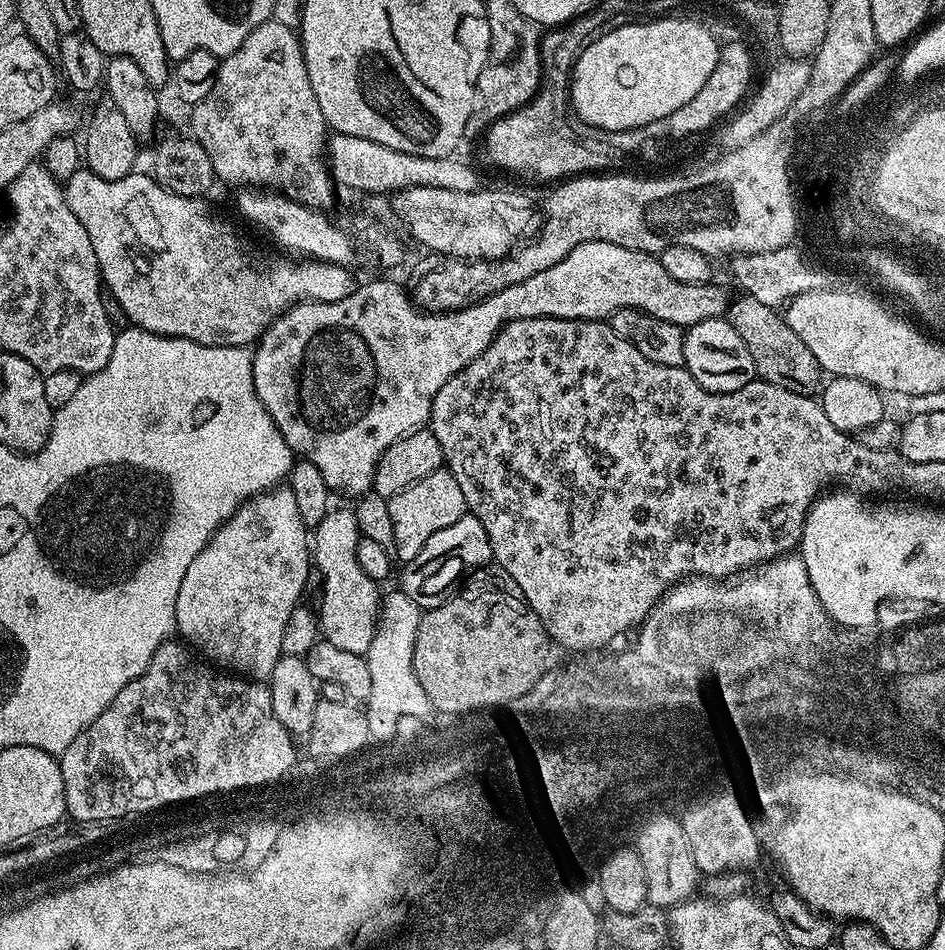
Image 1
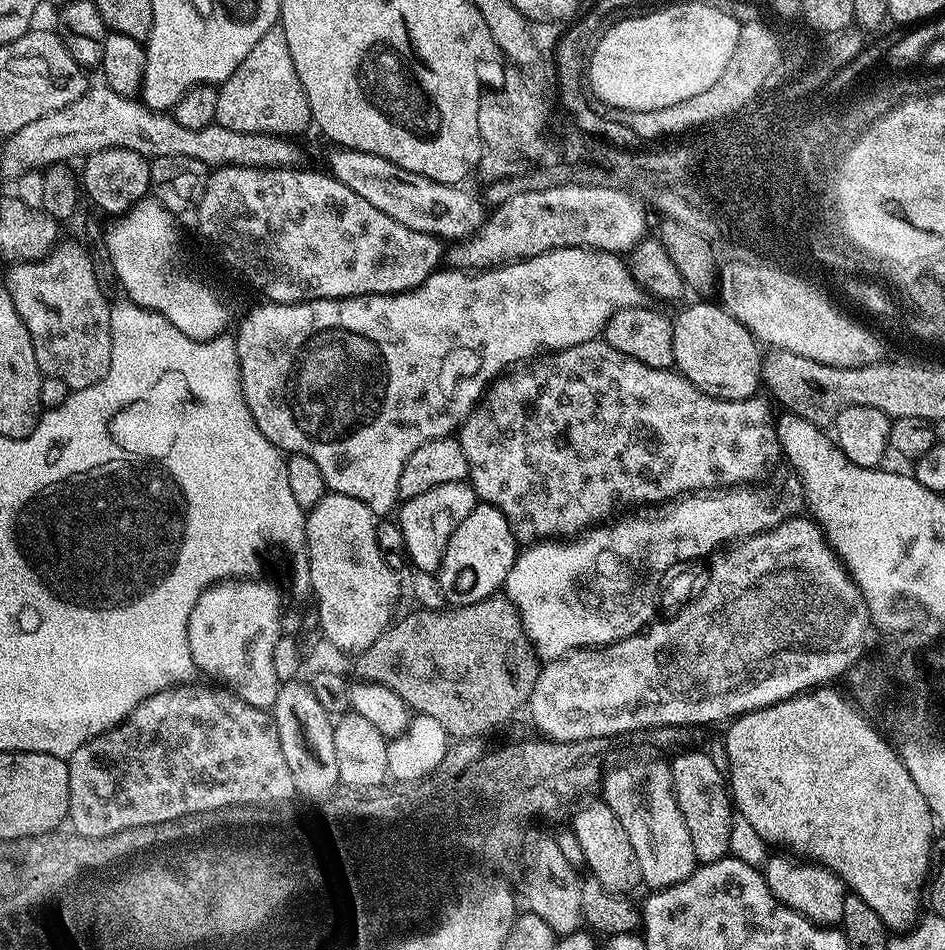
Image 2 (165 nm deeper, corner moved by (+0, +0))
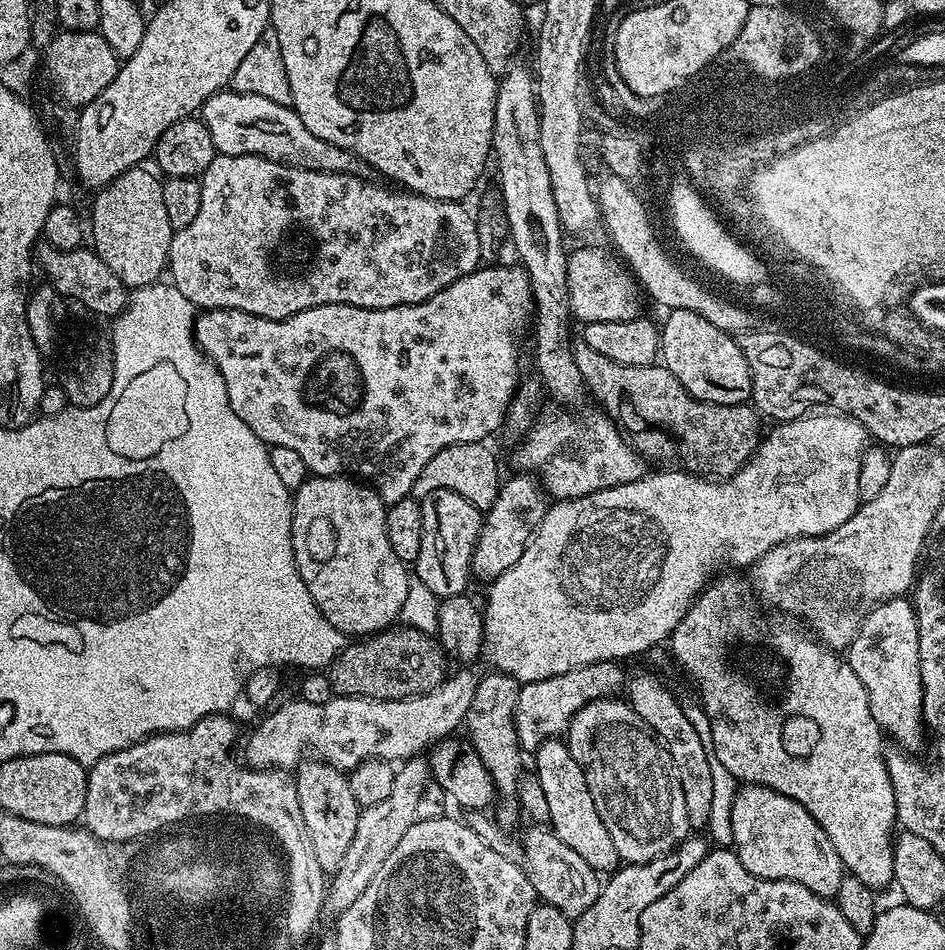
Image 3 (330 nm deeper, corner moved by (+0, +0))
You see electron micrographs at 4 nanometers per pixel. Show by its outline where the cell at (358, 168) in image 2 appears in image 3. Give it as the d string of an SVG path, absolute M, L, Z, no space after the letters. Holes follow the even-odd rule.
M218 91L204 103L202 119L206 130L210 130L210 138L214 138L217 153L222 156L261 156L279 164L315 172L356 174L362 168L361 160L350 150L342 150L342 146L322 142L322 138L310 134L292 107L270 102L270 98L258 98L258 94Z

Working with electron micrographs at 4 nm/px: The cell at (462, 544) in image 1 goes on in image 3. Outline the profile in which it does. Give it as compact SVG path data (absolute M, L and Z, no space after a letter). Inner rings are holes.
M516 474L503 481L498 490L498 498L494 506L483 513L480 526L480 537L472 555L472 576L475 579L491 582L497 580L502 573L510 570L518 558L522 558L522 550L526 550L532 531L542 522L550 507L539 479L532 474Z

